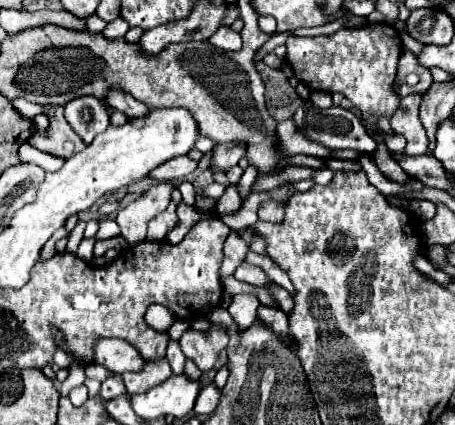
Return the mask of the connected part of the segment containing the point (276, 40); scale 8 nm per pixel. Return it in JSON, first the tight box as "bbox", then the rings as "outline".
{"bbox":[254,31,292,62],"outline":[[[290,31],[273,34],[270,39],[259,49],[258,53],[254,57],[254,62],[259,62],[270,52],[272,52],[275,46],[279,46],[286,43],[286,40],[292,36]]]}

